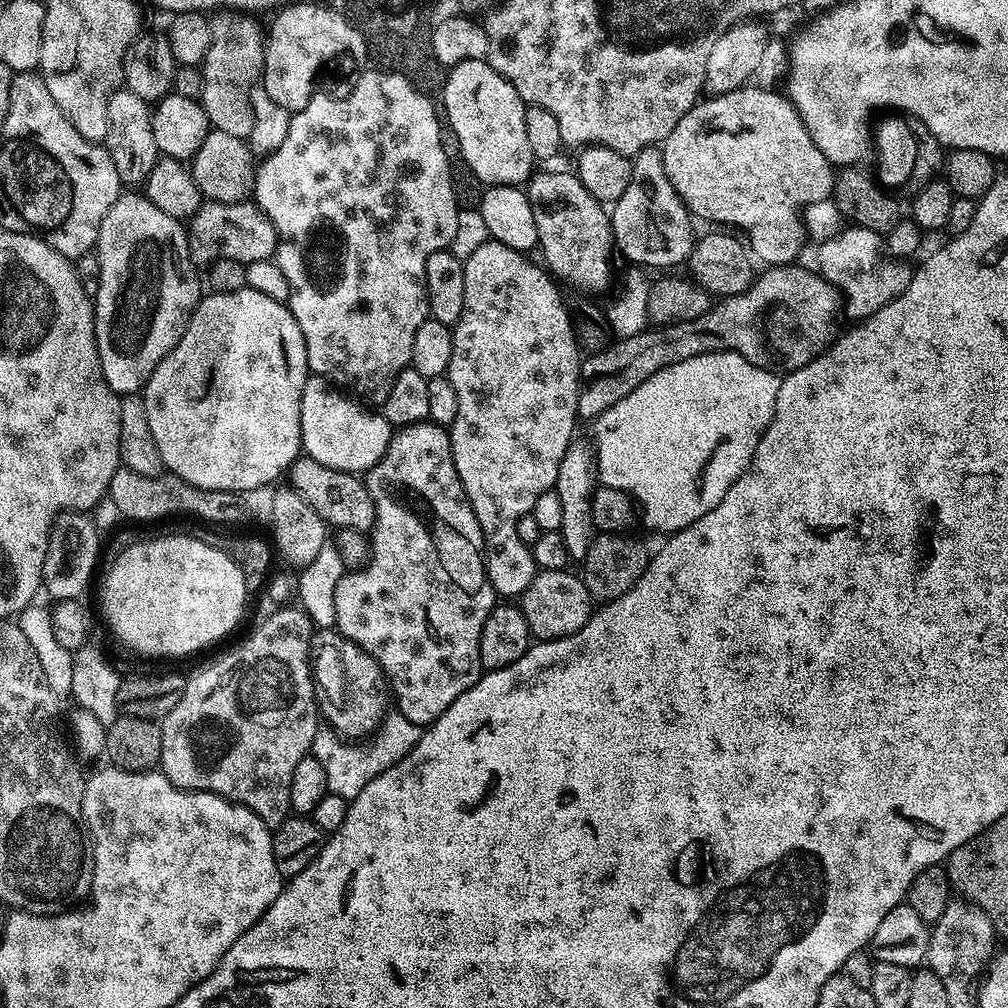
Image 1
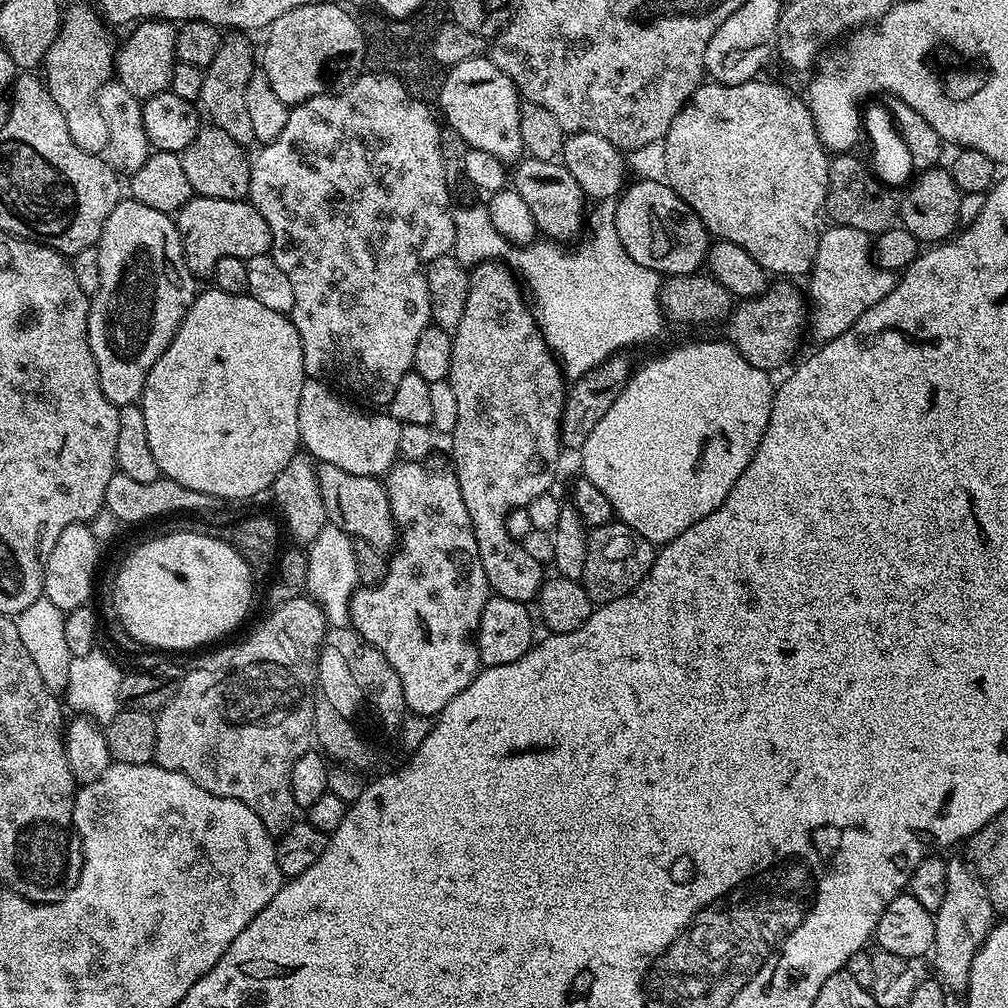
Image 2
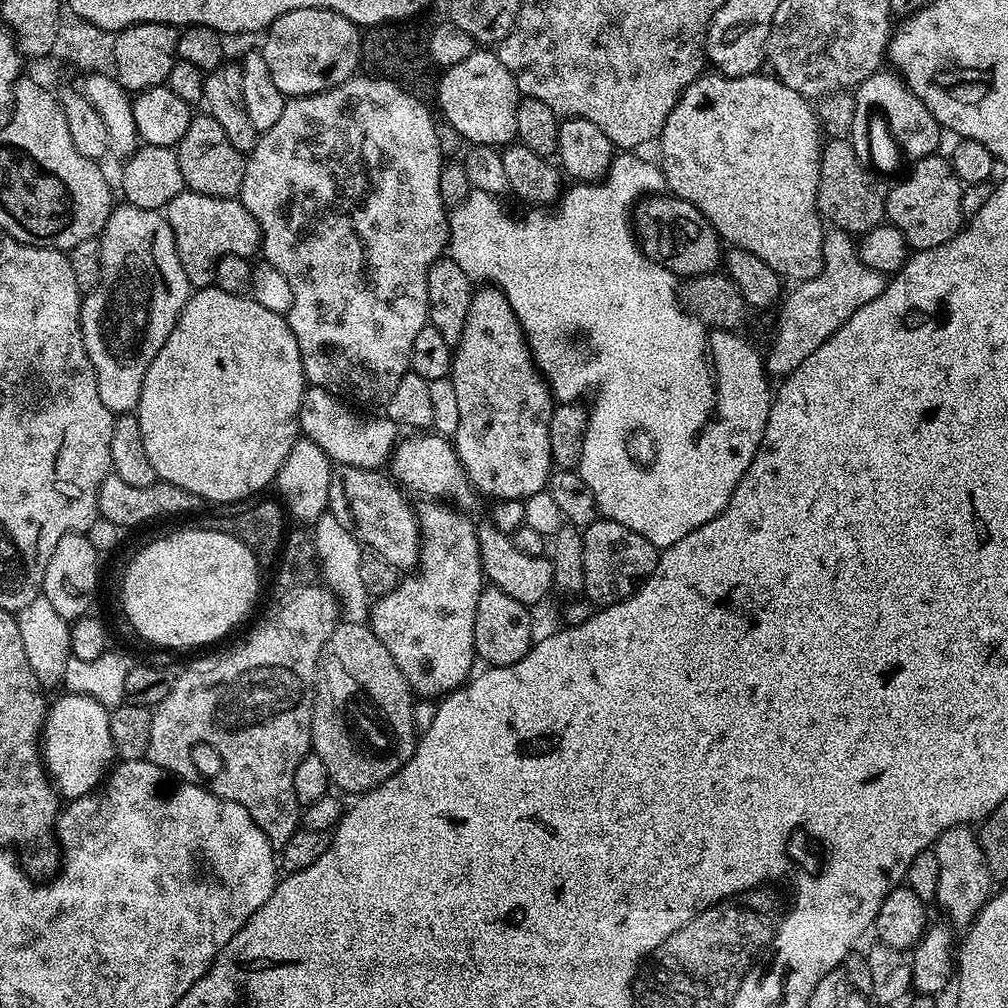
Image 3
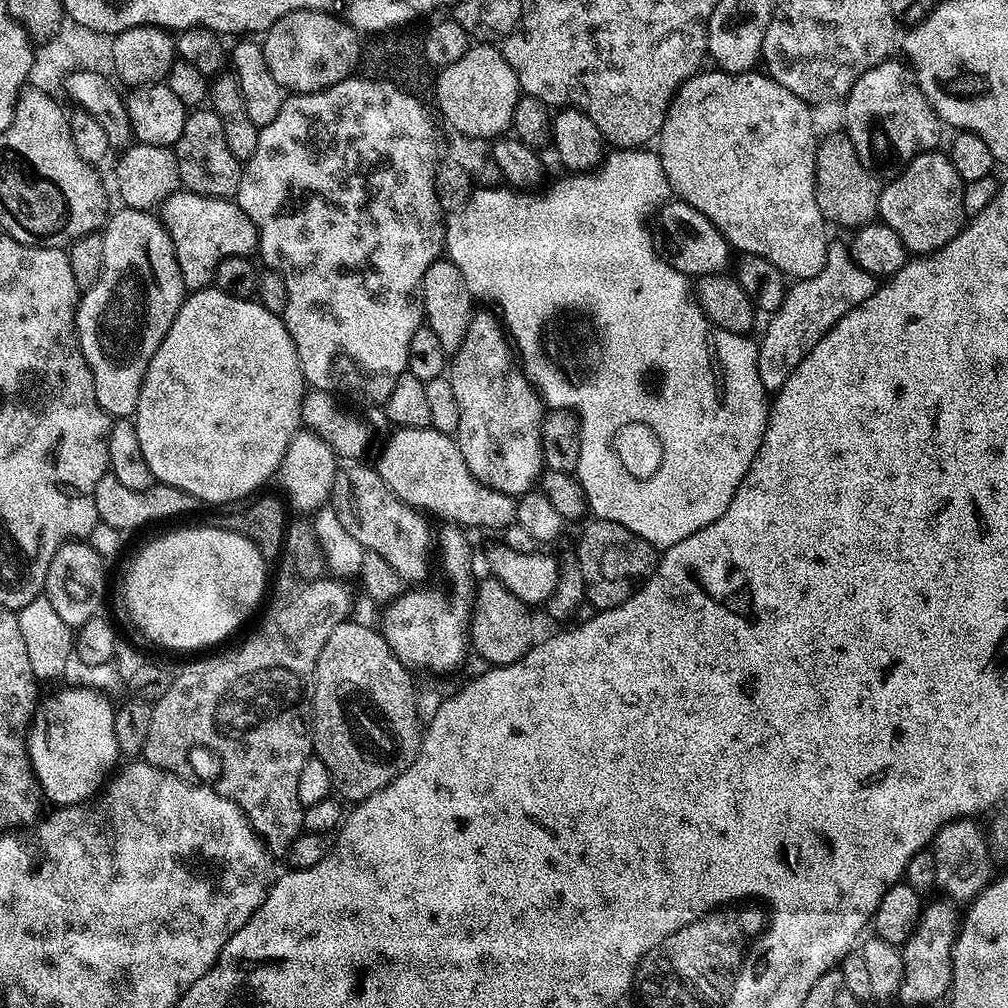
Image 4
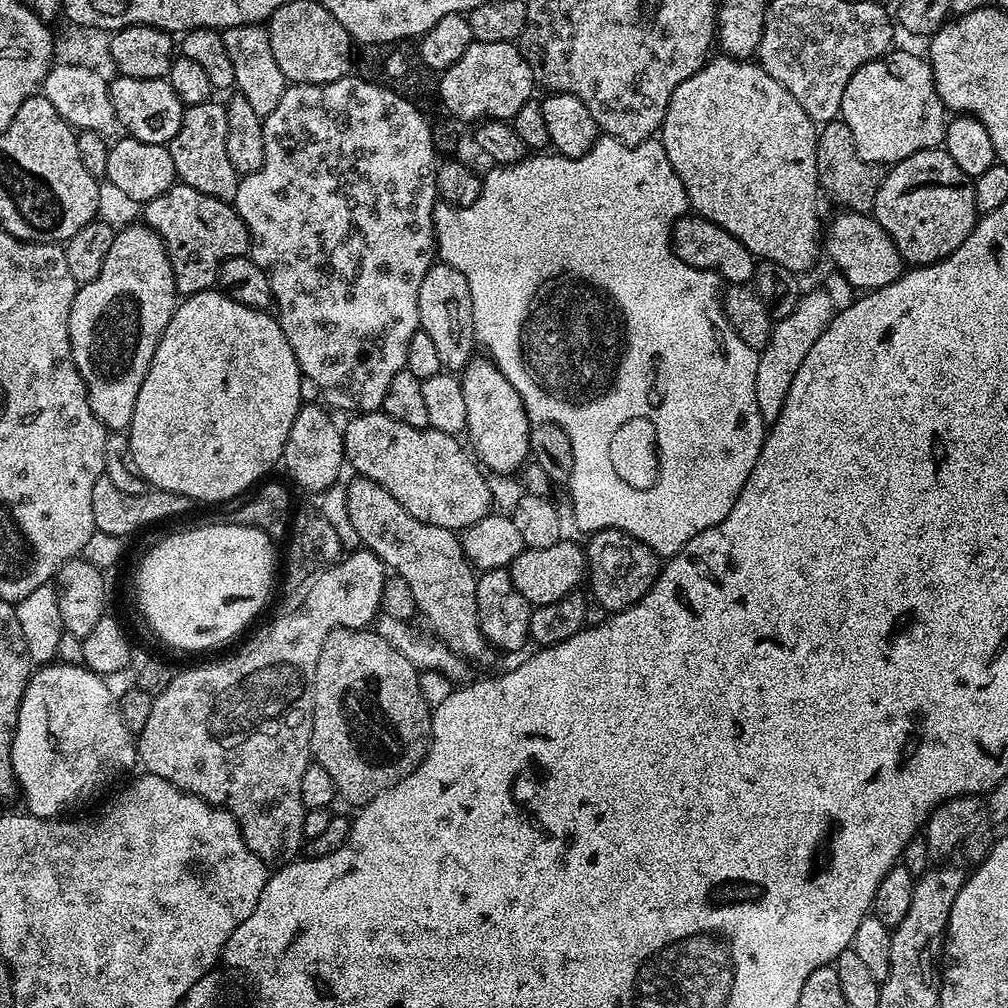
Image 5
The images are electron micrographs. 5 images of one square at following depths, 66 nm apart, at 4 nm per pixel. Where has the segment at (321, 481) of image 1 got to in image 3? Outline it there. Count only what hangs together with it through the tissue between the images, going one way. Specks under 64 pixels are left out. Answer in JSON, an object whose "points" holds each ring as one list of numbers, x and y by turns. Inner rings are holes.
{"points":[[341,464,332,474,328,512,352,531,361,545,382,554,390,566,412,570,420,558,422,533,417,515,404,499,405,493,383,471]]}

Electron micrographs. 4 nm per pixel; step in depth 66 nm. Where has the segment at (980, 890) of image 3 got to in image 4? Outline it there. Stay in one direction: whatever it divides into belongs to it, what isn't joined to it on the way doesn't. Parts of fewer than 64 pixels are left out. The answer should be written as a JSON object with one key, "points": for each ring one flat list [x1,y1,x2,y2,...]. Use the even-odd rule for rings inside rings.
{"points":[[976,818,953,819,936,831,930,850,936,863,936,883,952,900,968,902,993,879,992,852,989,837,980,829]]}

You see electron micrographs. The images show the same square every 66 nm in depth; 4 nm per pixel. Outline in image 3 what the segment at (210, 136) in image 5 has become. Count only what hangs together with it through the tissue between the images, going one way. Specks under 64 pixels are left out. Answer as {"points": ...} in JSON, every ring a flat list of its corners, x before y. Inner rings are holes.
{"points":[[206,114,193,115,190,126,186,126,186,134,182,134,174,151,178,158,178,170,182,170,187,191,227,200,239,197,246,156,245,153,234,150,230,138,226,138,222,126,218,126,214,118]]}

